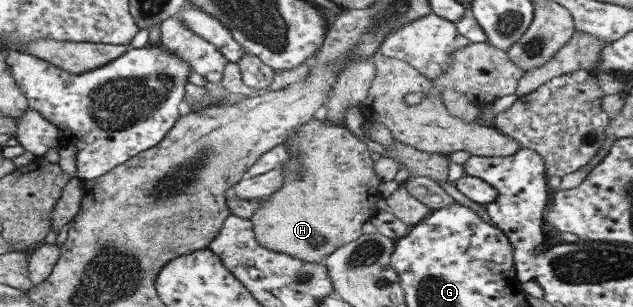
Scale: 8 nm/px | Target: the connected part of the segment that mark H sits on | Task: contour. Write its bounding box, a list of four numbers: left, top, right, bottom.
[250,118,383,264]

